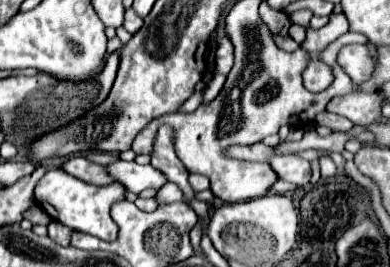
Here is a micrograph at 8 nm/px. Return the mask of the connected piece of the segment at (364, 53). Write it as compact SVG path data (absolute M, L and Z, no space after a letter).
M344 47L338 53L338 65L356 85L364 83L372 75L372 57L366 47Z

